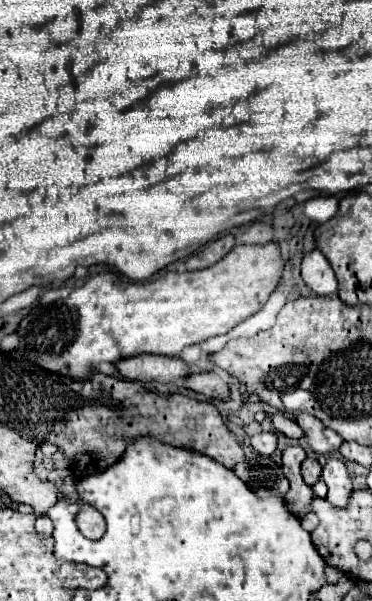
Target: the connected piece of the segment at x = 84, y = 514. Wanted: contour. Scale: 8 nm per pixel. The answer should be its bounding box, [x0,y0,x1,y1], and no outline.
[76,504,104,540]

